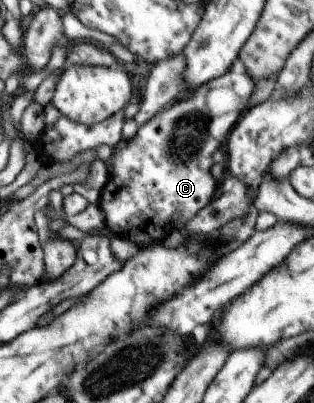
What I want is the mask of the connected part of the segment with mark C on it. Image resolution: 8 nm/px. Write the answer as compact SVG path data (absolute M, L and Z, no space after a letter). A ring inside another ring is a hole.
M237 62L232 69L229 70L229 73L225 74L222 78L215 79L207 85L201 86L194 95L186 94L176 102L173 102L171 107L157 114L157 116L155 116L153 120L149 120L147 124L140 126L138 131L133 134L131 138L127 138L120 143L121 150L119 150L118 156L115 156L115 162L113 162L113 166L111 166L108 182L101 191L98 203L104 214L105 226L114 236L129 239L136 243L139 248L147 248L165 242L173 230L181 230L181 228L176 228L177 222L181 222L182 226L186 226L187 222L197 217L201 210L204 210L205 206L208 206L214 200L219 193L220 178L213 176L213 172L211 172L211 168L213 168L213 164L215 164L215 162L213 162L213 154L215 154L218 149L224 149L229 139L229 134L231 134L231 130L236 129L236 125L249 110L249 100L251 100L254 91L254 79L249 76L245 64Z

